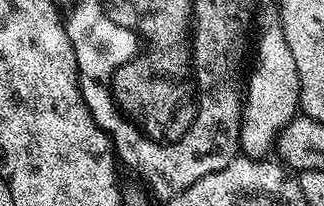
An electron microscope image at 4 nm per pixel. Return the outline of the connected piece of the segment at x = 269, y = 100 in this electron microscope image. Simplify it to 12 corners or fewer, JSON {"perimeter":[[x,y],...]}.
{"perimeter":[[282,27],[260,38],[245,84],[240,153],[272,151],[299,111]]}

